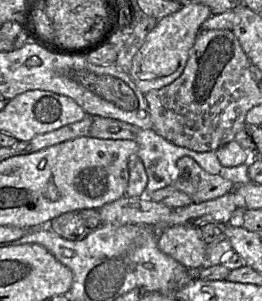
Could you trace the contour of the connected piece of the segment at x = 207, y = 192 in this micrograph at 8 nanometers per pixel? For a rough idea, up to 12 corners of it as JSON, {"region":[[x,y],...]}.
{"region":[[189,156],[179,158],[170,185],[193,203],[235,188],[208,173]]}

